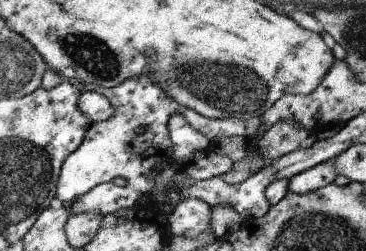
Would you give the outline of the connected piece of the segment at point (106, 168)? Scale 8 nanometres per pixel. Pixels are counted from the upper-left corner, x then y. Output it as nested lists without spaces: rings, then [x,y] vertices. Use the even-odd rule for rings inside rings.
[[[139,75],[123,81],[119,87],[105,89],[101,85],[89,85],[89,83],[73,83],[79,93],[91,91],[107,97],[113,107],[113,117],[101,121],[101,123],[91,123],[87,129],[87,135],[79,149],[67,157],[67,161],[61,167],[59,173],[59,197],[57,205],[67,205],[73,203],[77,197],[85,195],[89,189],[111,183],[111,179],[121,177],[129,189],[129,195],[125,195],[125,209],[131,209],[137,205],[141,195],[149,195],[155,189],[155,177],[161,173],[167,165],[173,165],[171,157],[171,141],[167,133],[167,119],[175,113],[185,117],[185,123],[189,123],[197,133],[205,135],[207,141],[213,143],[219,137],[243,137],[251,145],[263,137],[265,131],[261,131],[261,119],[209,119],[199,115],[193,109],[187,109],[185,105],[173,101],[167,91],[163,91],[161,85],[157,85],[151,77]]]

